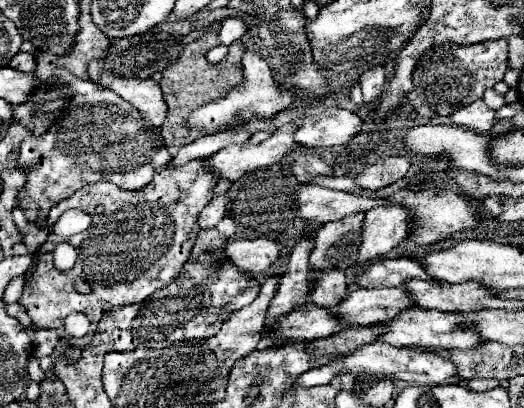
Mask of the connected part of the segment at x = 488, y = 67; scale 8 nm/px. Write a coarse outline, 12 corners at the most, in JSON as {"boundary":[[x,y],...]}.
{"boundary":[[504,38],[424,54],[406,96],[424,118],[482,98],[508,70]]}

